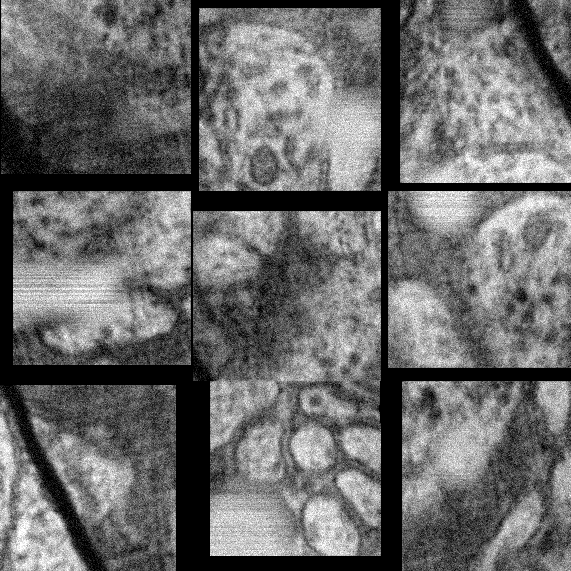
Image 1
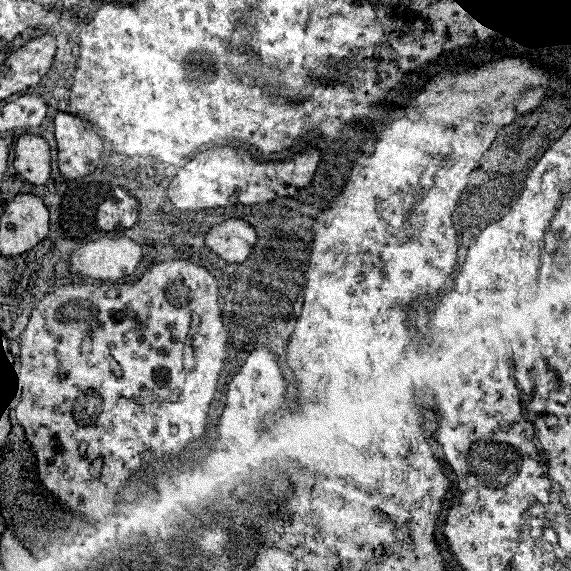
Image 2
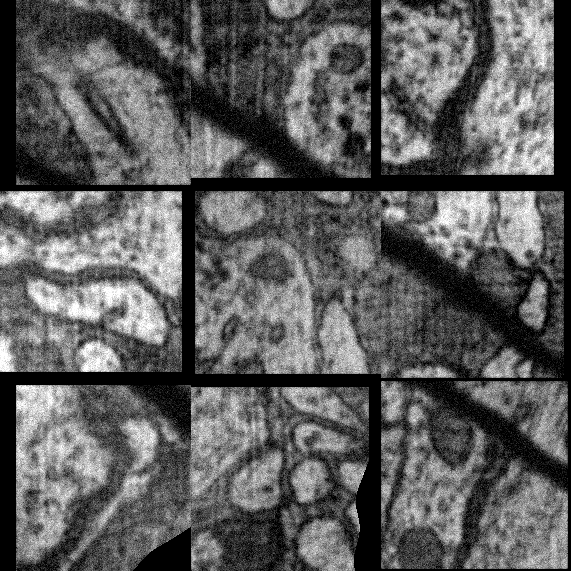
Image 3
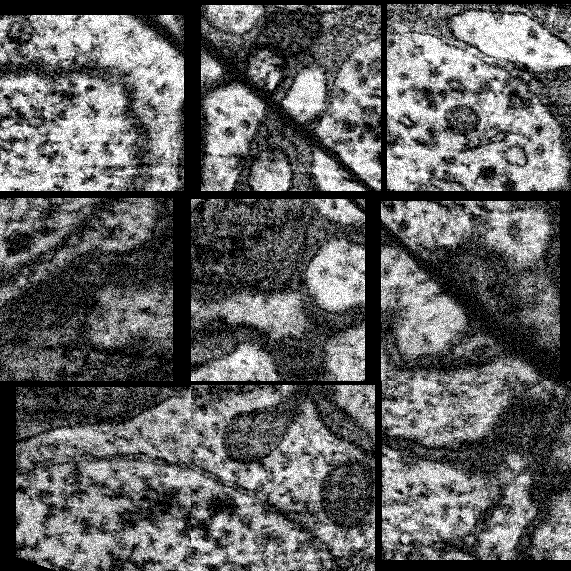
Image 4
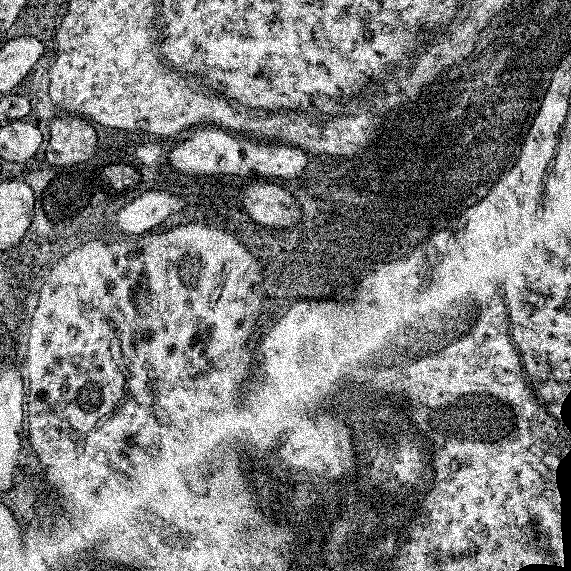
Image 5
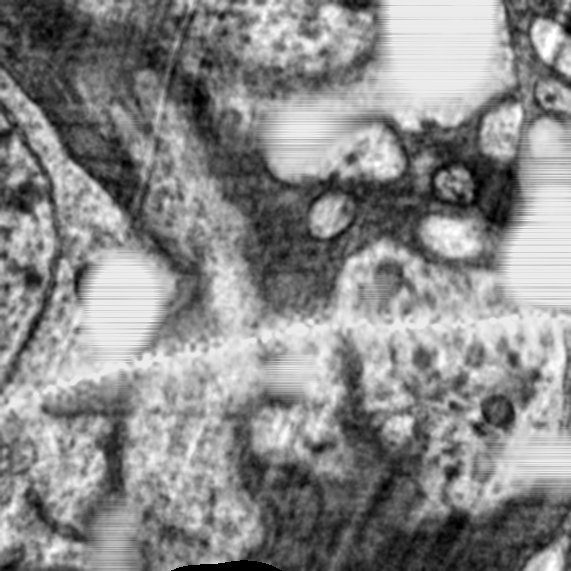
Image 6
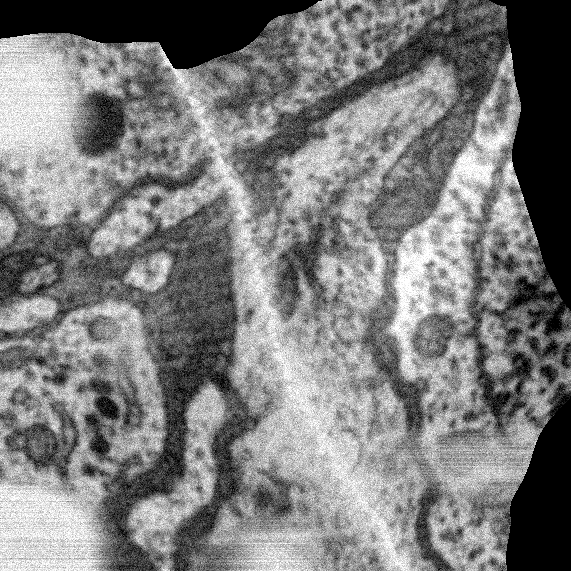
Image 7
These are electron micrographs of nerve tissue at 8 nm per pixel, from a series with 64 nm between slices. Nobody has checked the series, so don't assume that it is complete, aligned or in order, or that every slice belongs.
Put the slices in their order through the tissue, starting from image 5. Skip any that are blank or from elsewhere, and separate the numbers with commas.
5, 1, 4, 6, 3, 2, 7

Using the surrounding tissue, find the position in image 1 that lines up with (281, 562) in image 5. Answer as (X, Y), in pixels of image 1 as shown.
(272, 349)

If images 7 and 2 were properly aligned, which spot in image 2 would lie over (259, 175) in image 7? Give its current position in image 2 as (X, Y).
(352, 146)

